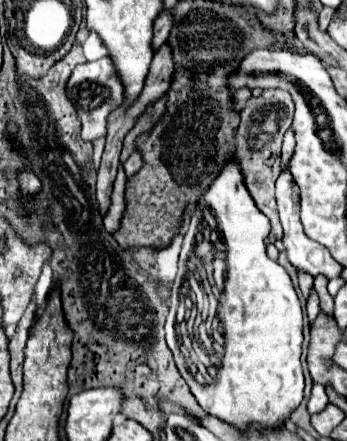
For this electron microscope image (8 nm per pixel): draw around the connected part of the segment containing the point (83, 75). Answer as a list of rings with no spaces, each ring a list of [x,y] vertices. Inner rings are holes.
[[[108,58],[78,64],[72,70],[72,76],[68,78],[66,94],[72,100],[72,104],[78,112],[78,118],[82,122],[82,140],[96,140],[100,136],[106,136],[108,114],[110,114],[110,110],[116,110],[124,100],[124,92],[120,88],[120,78],[116,76],[116,72],[112,72],[112,62]],[[110,98],[112,98],[112,106],[108,104]]]

